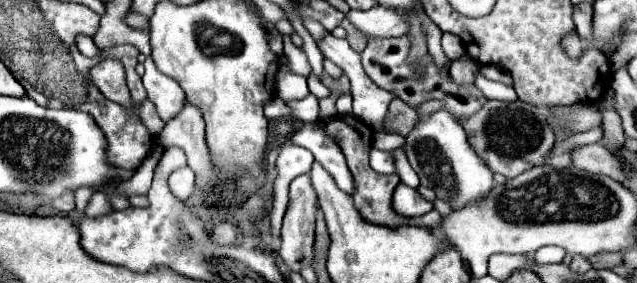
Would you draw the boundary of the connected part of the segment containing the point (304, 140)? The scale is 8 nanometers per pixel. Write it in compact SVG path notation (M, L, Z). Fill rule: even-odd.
M315 120L311 124L301 124L291 136L289 142L295 146L303 146L313 152L315 160L333 176L335 184L351 194L353 192L353 176L345 164L345 156L339 144L325 132L325 120Z

